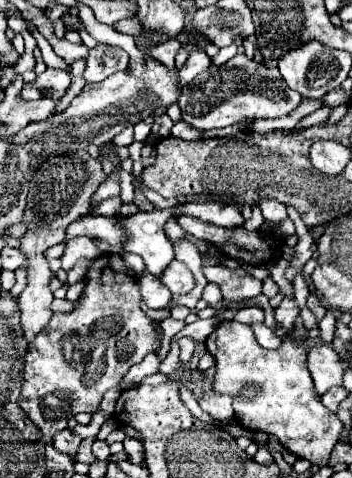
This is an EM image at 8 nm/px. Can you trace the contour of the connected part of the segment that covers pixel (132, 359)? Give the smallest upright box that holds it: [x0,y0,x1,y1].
[19,256,161,438]

